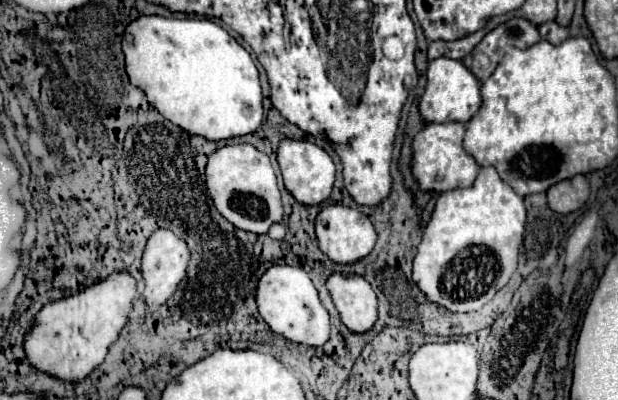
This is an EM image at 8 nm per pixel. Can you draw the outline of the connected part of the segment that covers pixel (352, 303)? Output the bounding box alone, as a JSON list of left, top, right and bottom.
[327,273,379,333]

